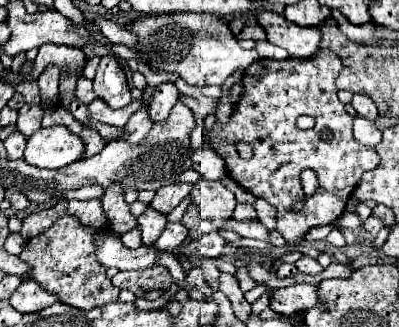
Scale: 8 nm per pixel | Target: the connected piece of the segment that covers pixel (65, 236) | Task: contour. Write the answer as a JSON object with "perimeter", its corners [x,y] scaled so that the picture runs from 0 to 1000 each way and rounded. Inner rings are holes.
{"perimeter":[[[185,661],[145,667],[130,697],[65,740],[45,789],[75,813],[75,832],[55,844],[55,856],[85,856],[125,899],[140,899],[145,924],[206,948],[286,924],[301,887],[266,844],[266,820],[241,801],[236,752],[226,752],[226,716],[236,716],[236,697],[206,691]]]}

